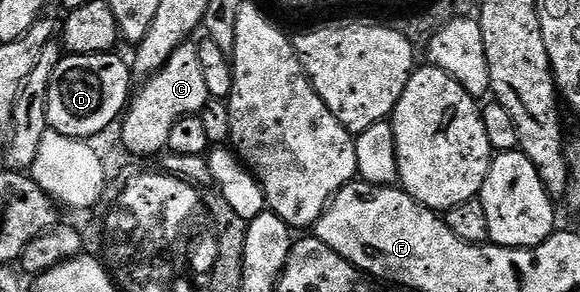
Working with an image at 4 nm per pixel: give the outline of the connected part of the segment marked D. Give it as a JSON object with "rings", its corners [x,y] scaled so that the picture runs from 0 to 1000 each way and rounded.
{"rings":[[[191,178],[188,185],[122,185],[110,192],[103,205],[103,219],[97,219],[97,247],[90,247],[90,274],[86,277],[86,298],[83,301],[83,435],[88,445],[103,452],[110,466],[119,473],[131,473],[136,479],[162,479],[167,459],[176,459],[190,428],[202,421],[209,408],[226,332],[228,332],[228,295],[224,308],[224,281],[228,284],[228,240],[210,199],[202,199],[202,182]]]}

